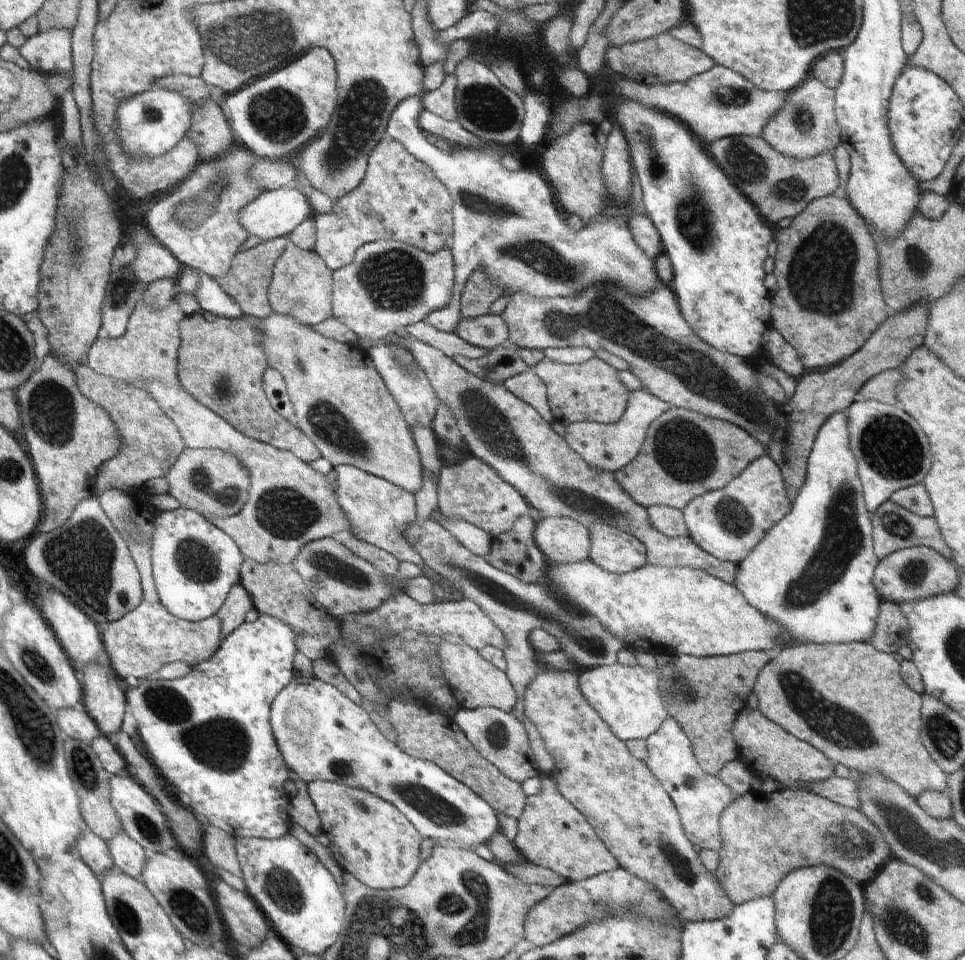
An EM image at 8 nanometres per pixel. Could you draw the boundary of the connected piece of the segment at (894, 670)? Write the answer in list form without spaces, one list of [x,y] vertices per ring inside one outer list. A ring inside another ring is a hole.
[[[864,642],[853,643],[824,643],[817,645],[814,643],[800,643],[794,646],[784,646],[778,649],[762,668],[760,674],[756,677],[753,693],[757,698],[757,708],[768,720],[780,725],[786,732],[795,736],[801,741],[811,744],[816,750],[824,753],[835,764],[843,764],[854,773],[882,773],[889,781],[901,786],[909,795],[918,797],[923,790],[934,789],[943,793],[949,792],[949,775],[946,774],[932,760],[930,753],[922,744],[921,729],[921,694],[914,692],[901,677],[899,657],[888,653],[879,652],[872,645]]]

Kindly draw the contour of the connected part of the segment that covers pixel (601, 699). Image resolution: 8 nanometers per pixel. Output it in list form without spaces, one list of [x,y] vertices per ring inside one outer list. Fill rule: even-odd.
[[[616,662],[579,671],[578,675],[582,696],[592,708],[596,709],[608,728],[611,728],[612,732],[624,742],[646,740],[666,719],[670,718],[660,698],[657,670],[648,670],[638,664],[627,667]]]

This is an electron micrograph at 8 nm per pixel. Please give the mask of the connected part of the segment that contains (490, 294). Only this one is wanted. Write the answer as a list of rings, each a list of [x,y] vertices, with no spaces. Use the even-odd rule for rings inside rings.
[[[474,271],[465,282],[460,297],[460,312],[464,319],[490,314],[492,303],[506,291],[493,283],[484,271]]]

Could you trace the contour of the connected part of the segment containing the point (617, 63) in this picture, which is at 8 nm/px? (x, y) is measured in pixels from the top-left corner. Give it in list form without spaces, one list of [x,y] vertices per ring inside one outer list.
[[[669,32],[619,47],[609,46],[605,52],[605,63],[614,72],[649,85],[684,82],[693,76],[709,71],[716,65],[714,59],[711,59],[702,49],[678,40]]]

